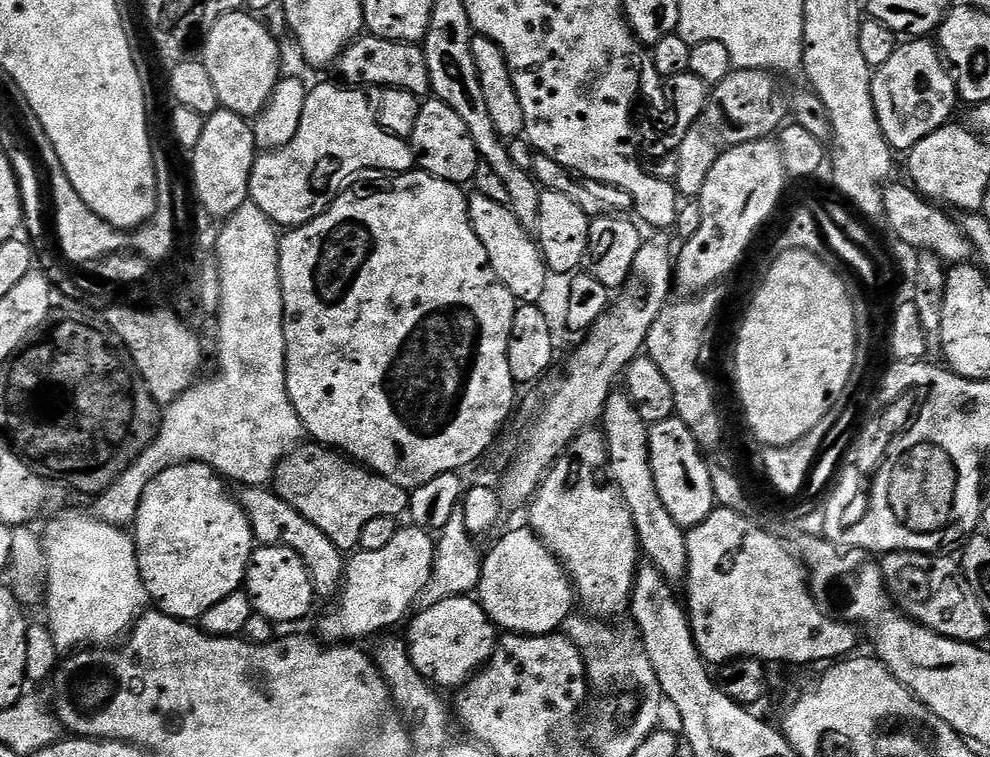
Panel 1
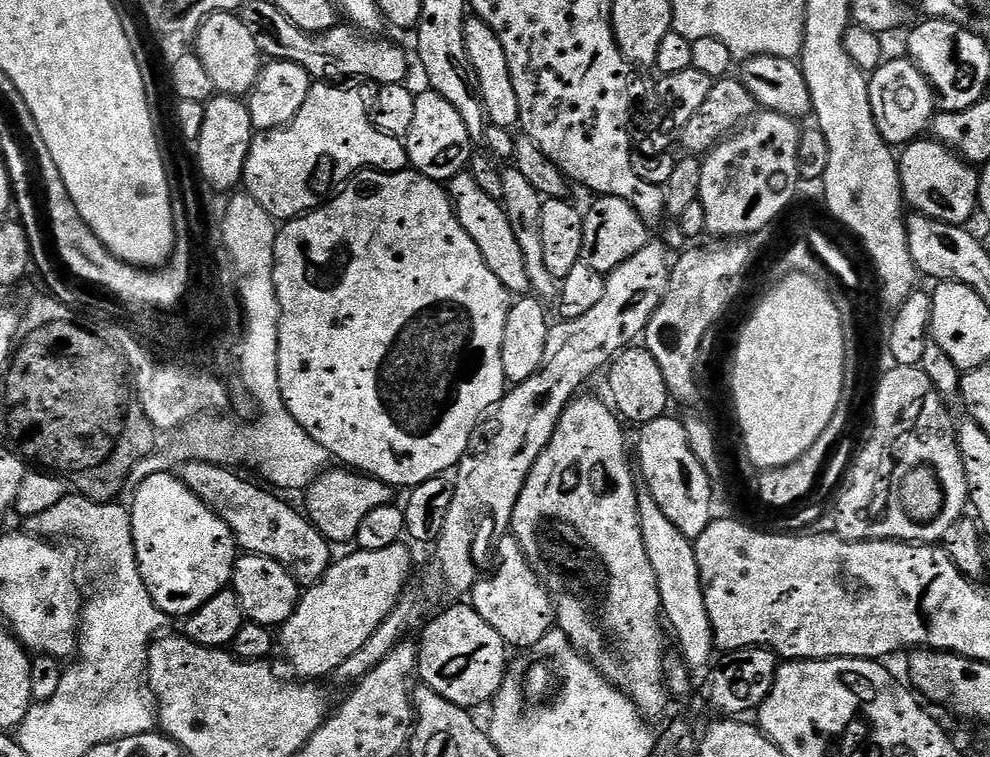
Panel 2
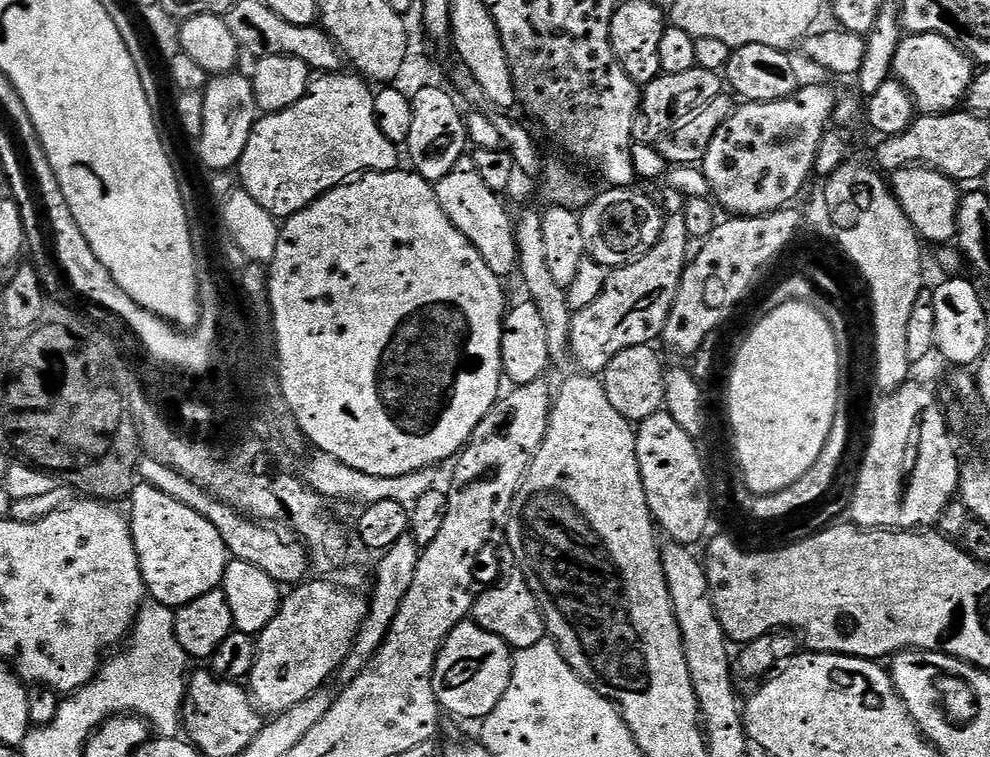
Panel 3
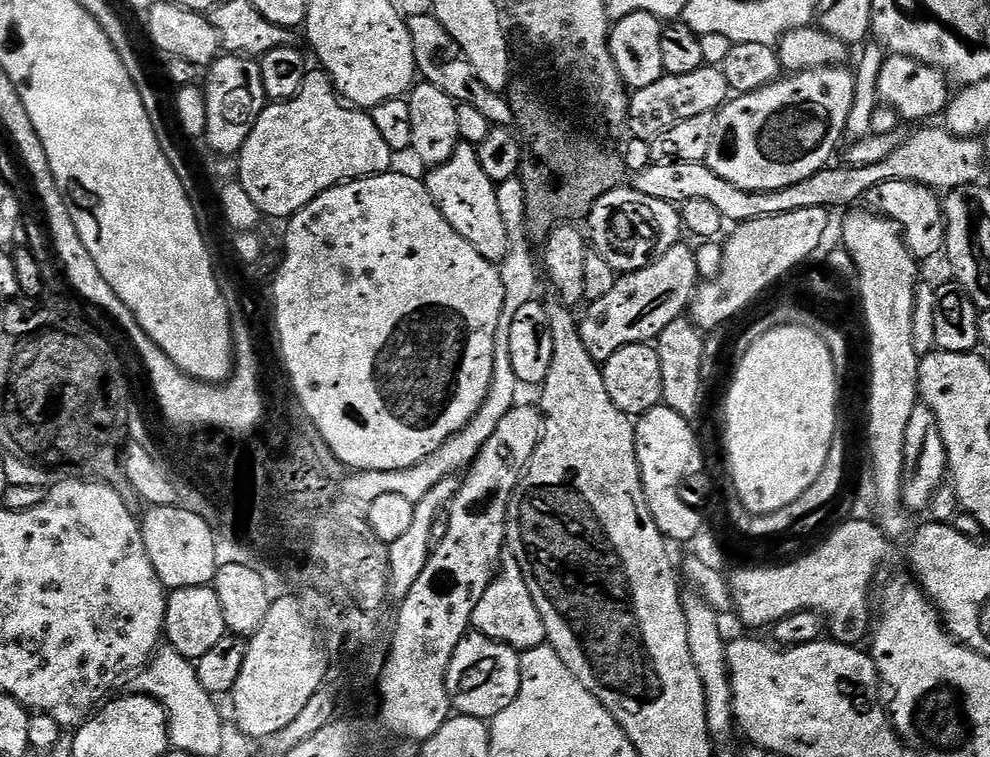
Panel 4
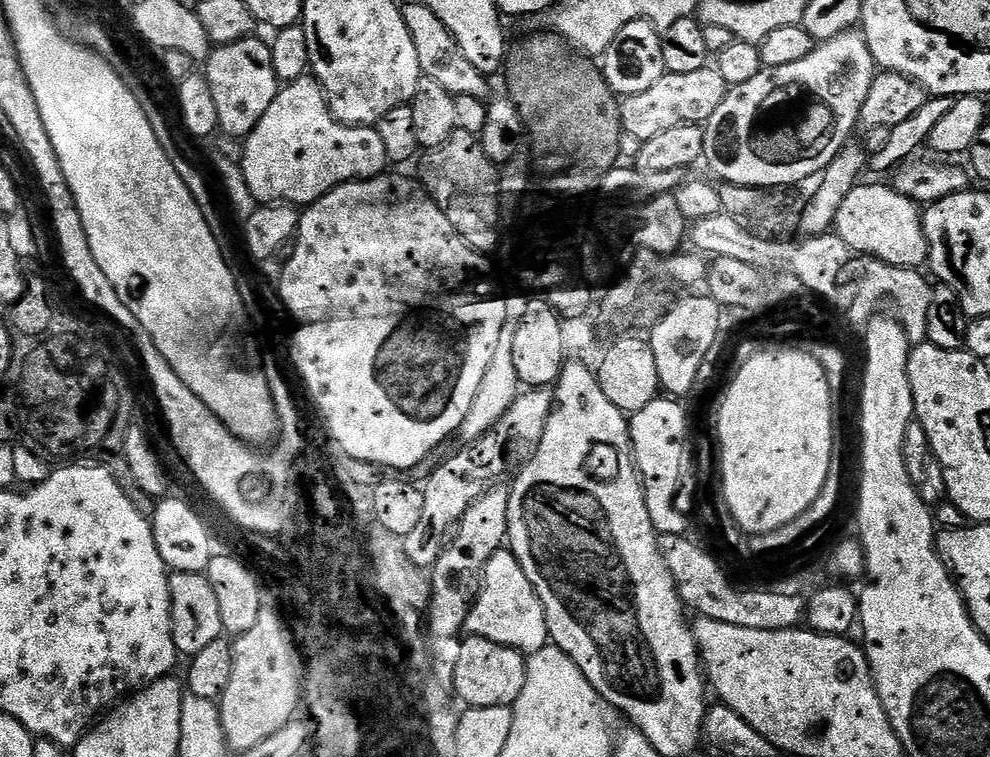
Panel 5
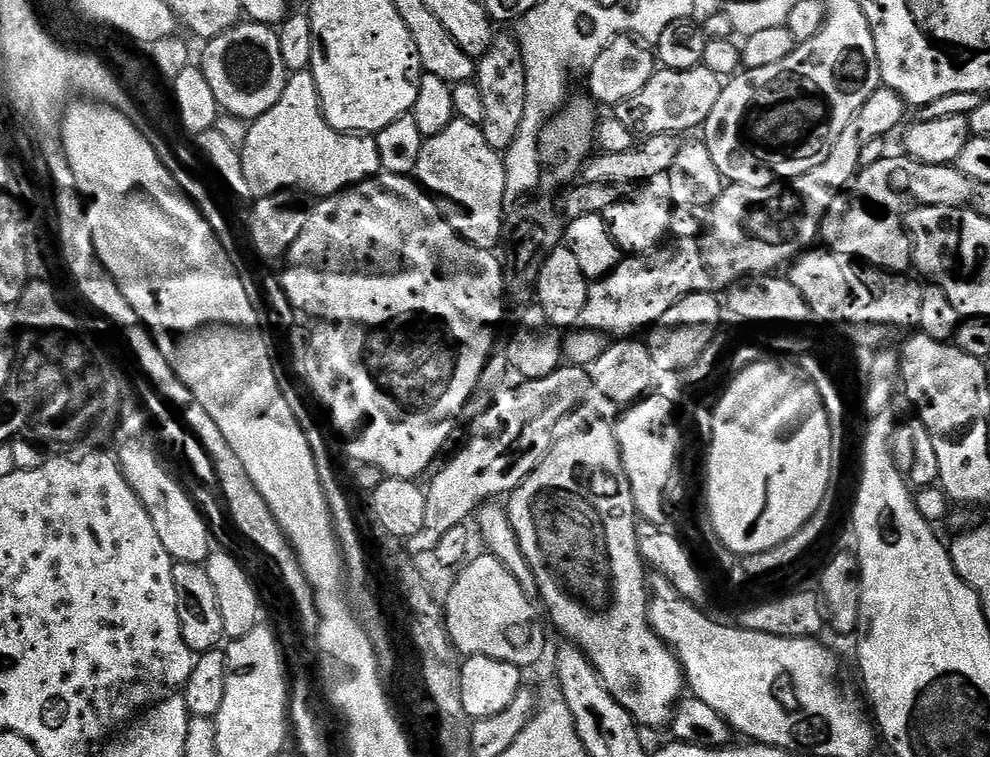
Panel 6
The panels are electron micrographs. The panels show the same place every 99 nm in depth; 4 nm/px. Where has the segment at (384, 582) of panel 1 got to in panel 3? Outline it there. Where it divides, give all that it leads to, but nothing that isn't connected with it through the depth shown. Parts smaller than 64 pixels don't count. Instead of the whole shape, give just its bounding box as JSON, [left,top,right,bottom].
[250,566,369,714]

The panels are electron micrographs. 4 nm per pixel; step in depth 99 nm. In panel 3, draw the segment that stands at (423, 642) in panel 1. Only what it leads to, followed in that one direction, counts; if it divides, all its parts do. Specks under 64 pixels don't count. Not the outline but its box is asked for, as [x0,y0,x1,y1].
[432,618,513,721]

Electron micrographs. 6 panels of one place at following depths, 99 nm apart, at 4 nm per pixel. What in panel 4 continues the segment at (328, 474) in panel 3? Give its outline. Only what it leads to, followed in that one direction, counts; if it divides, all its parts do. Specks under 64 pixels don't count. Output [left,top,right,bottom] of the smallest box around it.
[342,178,542,506]

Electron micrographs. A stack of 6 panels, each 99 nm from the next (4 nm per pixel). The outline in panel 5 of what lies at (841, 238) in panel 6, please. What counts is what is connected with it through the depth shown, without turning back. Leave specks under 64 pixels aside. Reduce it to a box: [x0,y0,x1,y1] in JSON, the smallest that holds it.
[835,183,928,269]

